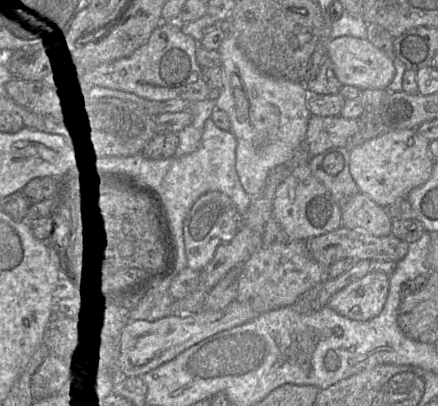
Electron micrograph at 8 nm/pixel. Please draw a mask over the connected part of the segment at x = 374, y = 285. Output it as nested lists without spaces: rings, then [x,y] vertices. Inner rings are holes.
[[[372,271],[335,293],[328,306],[352,320],[366,321],[382,311],[389,286],[388,274],[383,271]]]

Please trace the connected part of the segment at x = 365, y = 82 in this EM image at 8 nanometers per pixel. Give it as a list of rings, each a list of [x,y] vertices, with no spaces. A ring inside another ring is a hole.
[[[352,36],[332,38],[328,43],[328,57],[334,64],[334,70],[342,85],[367,89],[388,89],[395,75],[392,59],[382,50],[371,44],[367,38]]]

